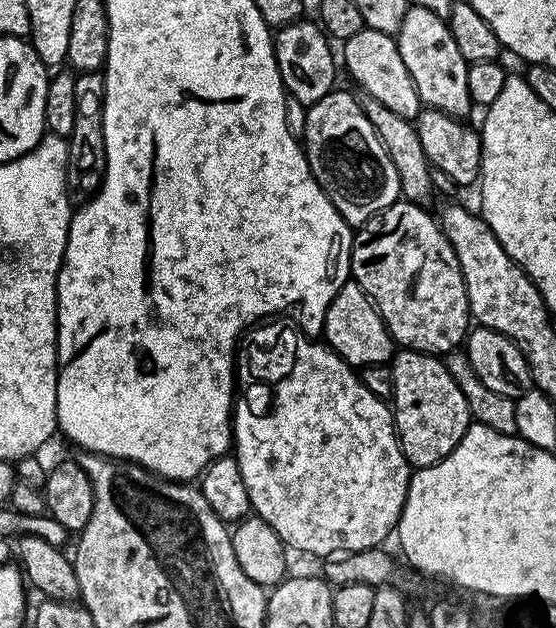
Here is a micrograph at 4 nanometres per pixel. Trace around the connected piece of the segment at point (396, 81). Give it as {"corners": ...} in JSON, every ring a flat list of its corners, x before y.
{"corners":[[364,28,357,32,357,36,349,36,349,40,342,43,341,50,342,65,343,62,347,65,352,80,364,90,362,93,366,97,381,100,381,104,397,112,397,116,412,120,418,118,421,109,419,93,409,76,409,68,405,68,405,60,401,60,399,43,392,35]]}

